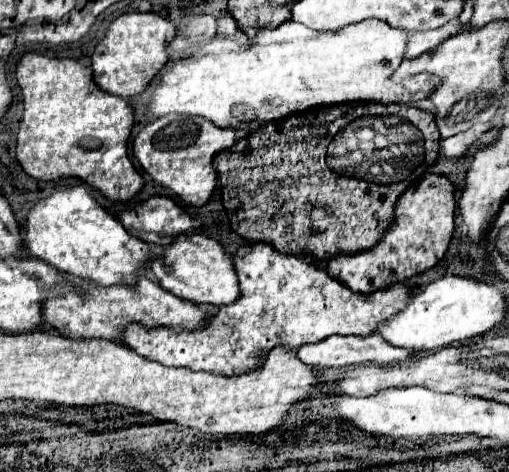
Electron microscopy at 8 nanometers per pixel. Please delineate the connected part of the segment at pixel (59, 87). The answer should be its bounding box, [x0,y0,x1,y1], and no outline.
[17,54,145,202]

